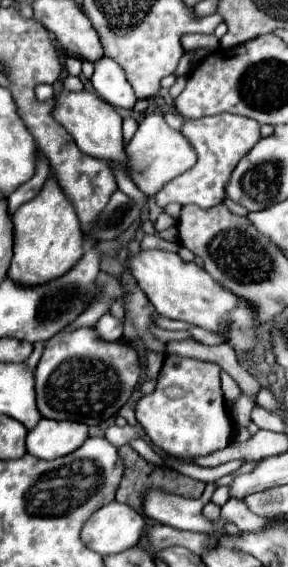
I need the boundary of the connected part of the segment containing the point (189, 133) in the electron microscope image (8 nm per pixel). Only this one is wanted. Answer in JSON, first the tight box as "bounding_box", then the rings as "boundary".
{"bounding_box":[155,114,259,208],"boundary":[[[217,114],[217,116],[205,116],[199,120],[185,120],[181,132],[189,138],[197,152],[197,162],[193,168],[189,168],[185,174],[177,176],[175,180],[167,182],[159,194],[155,194],[155,200],[161,208],[165,208],[169,202],[185,204],[197,204],[201,208],[211,208],[225,198],[225,184],[229,180],[231,170],[237,166],[237,162],[259,142],[259,122],[251,118],[241,118],[237,114]]]}

